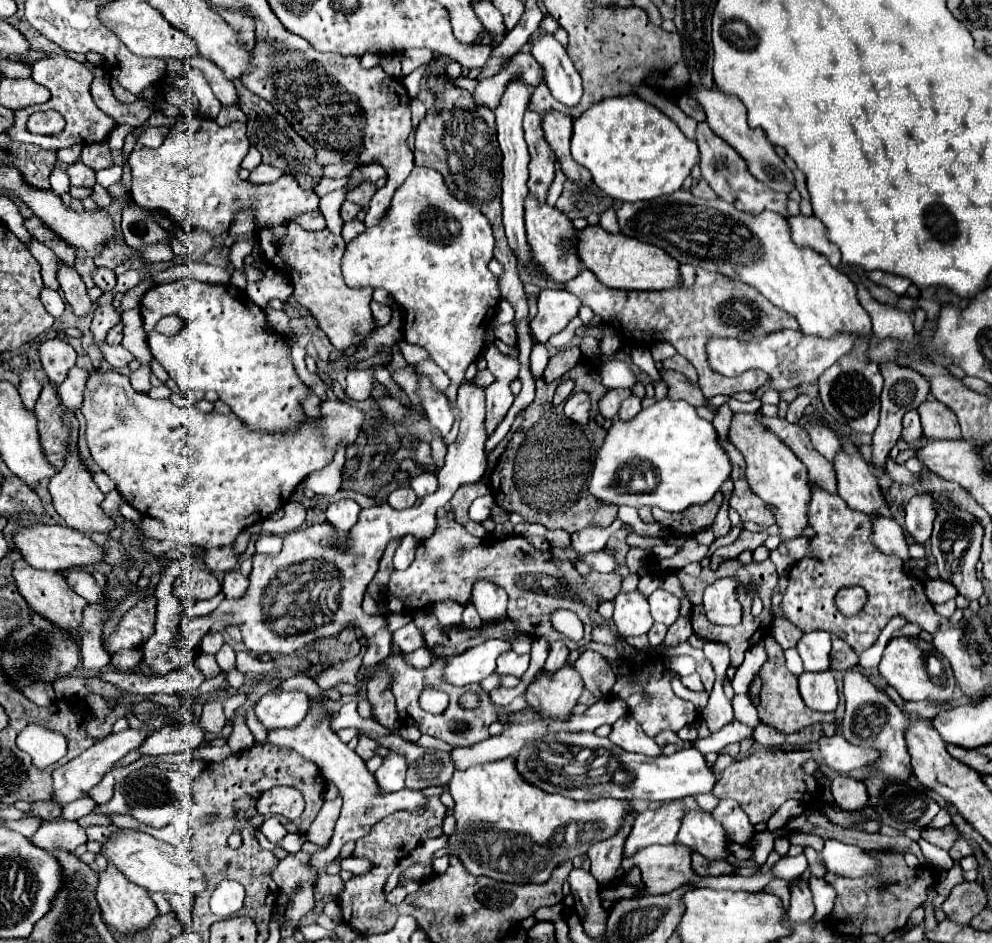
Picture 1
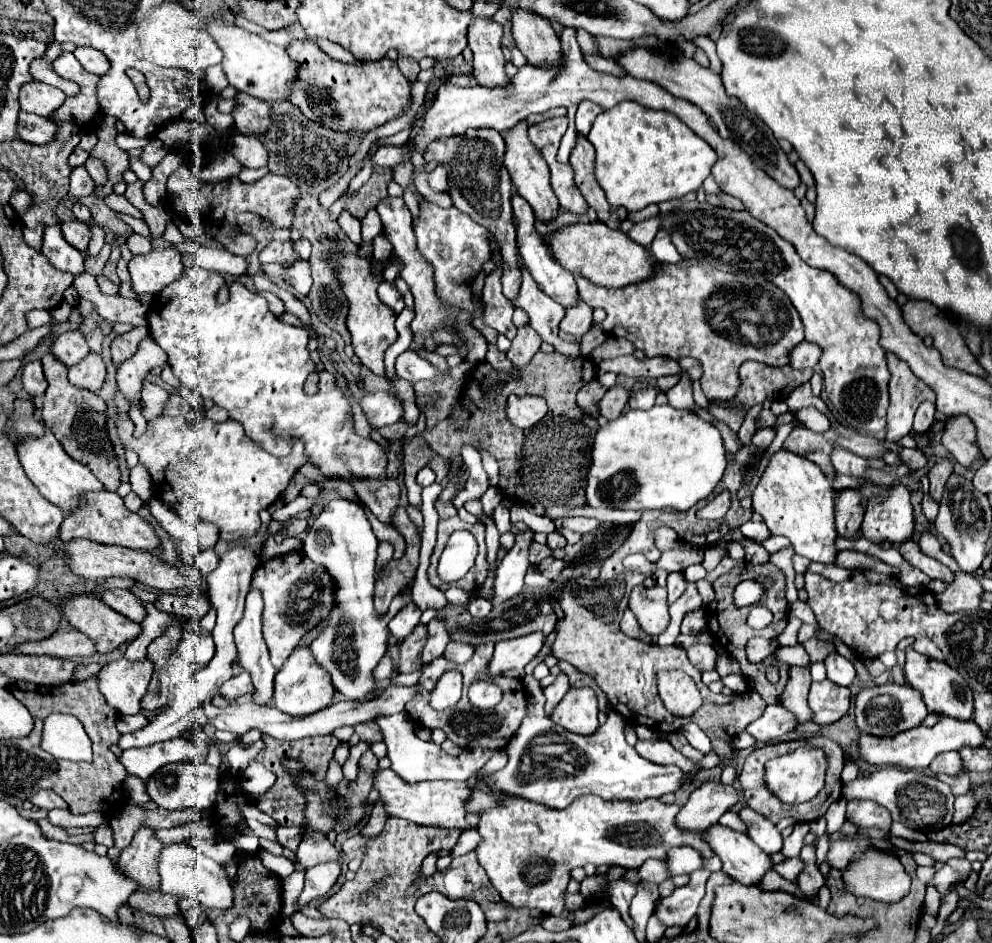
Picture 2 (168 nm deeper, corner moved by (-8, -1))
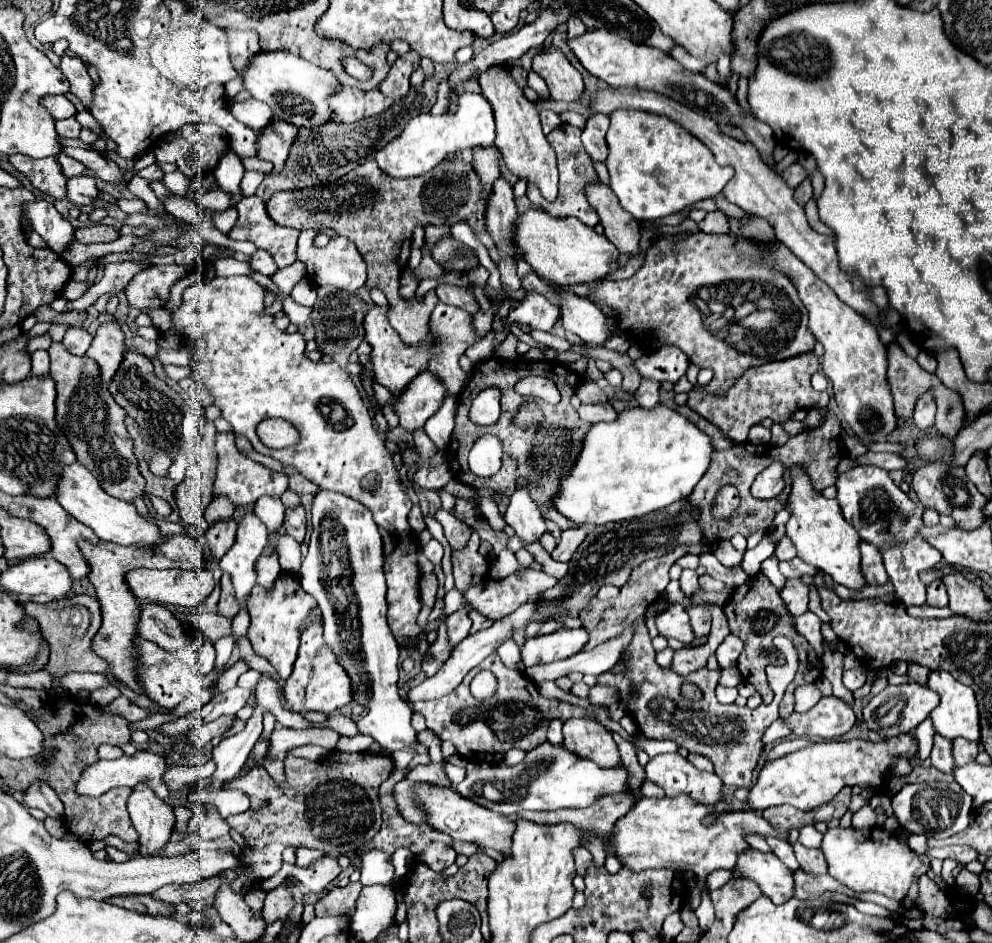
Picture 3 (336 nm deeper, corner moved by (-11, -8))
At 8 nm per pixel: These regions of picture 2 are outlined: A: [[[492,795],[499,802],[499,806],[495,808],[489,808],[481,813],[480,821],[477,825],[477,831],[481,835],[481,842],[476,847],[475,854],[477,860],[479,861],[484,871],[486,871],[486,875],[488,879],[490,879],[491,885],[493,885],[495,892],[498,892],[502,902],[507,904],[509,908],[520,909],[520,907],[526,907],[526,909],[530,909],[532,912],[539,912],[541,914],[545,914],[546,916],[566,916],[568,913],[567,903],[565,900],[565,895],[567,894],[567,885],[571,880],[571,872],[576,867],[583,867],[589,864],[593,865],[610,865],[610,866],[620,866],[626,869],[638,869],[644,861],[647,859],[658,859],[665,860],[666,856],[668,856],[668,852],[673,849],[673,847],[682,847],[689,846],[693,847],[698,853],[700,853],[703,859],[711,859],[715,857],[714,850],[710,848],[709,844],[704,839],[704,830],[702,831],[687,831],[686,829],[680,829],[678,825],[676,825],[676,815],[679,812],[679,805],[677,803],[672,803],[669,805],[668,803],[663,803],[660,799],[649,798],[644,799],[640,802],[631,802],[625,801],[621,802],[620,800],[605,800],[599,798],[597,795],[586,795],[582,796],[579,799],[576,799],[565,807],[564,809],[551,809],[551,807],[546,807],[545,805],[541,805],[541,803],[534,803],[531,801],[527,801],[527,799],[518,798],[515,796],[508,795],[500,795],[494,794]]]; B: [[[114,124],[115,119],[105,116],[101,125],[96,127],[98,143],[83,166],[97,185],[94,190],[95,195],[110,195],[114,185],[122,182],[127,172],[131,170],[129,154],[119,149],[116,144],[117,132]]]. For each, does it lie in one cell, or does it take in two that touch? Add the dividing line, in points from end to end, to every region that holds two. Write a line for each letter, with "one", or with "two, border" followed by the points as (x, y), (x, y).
A: one
B: two, border (91, 156), (94, 156), (102, 163), (106, 172), (106, 182), (97, 186)

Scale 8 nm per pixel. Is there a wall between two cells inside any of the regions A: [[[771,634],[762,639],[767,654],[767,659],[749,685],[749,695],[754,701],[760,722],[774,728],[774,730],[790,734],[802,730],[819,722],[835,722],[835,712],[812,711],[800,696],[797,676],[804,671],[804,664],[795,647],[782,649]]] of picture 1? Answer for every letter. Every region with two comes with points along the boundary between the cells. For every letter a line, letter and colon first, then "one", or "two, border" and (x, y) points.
A: two, border (783, 649), (782, 654), (785, 665), (796, 676)

